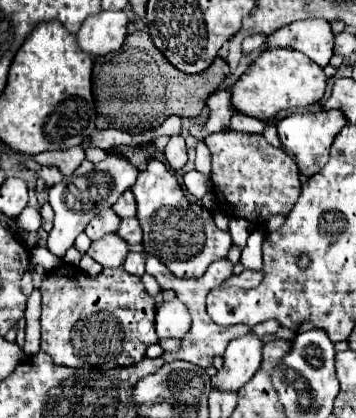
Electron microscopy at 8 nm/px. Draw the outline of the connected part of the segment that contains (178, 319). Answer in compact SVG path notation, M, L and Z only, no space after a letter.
M179 298L167 300L157 308L155 330L159 338L183 338L191 326L191 316L187 306Z

